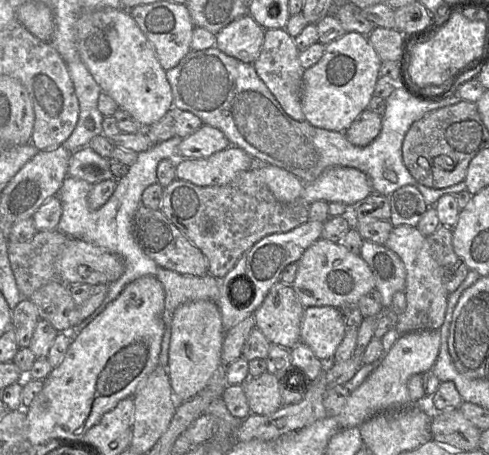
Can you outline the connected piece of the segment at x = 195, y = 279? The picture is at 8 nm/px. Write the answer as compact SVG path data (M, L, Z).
M159 267L156 278L161 282L165 292L163 321L165 328L170 325L176 308L188 301L210 300L217 304L219 297L219 280L207 273L204 276L182 275L173 270Z

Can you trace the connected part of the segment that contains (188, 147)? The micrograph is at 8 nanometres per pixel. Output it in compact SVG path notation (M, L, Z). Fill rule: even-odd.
M202 125L193 134L183 138L178 145L179 158L207 158L230 146L229 140L219 129Z

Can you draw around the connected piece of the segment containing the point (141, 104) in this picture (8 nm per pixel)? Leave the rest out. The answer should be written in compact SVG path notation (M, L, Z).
M102 8L83 15L76 25L76 47L81 61L102 92L109 95L117 103L118 109L130 114L144 129L159 121L173 107L173 94L166 71L129 10Z

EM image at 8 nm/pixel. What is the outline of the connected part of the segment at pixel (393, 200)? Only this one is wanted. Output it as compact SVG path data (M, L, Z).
M405 185L389 196L391 217L394 227L399 225L416 226L429 205L421 192L412 185Z

